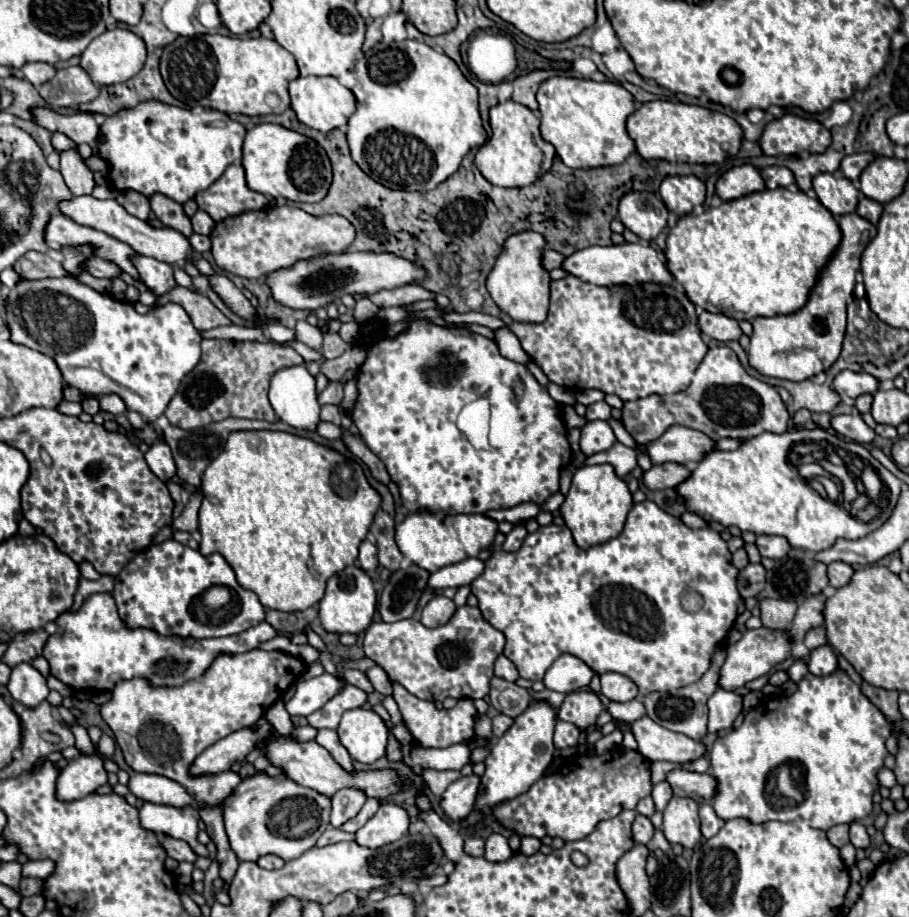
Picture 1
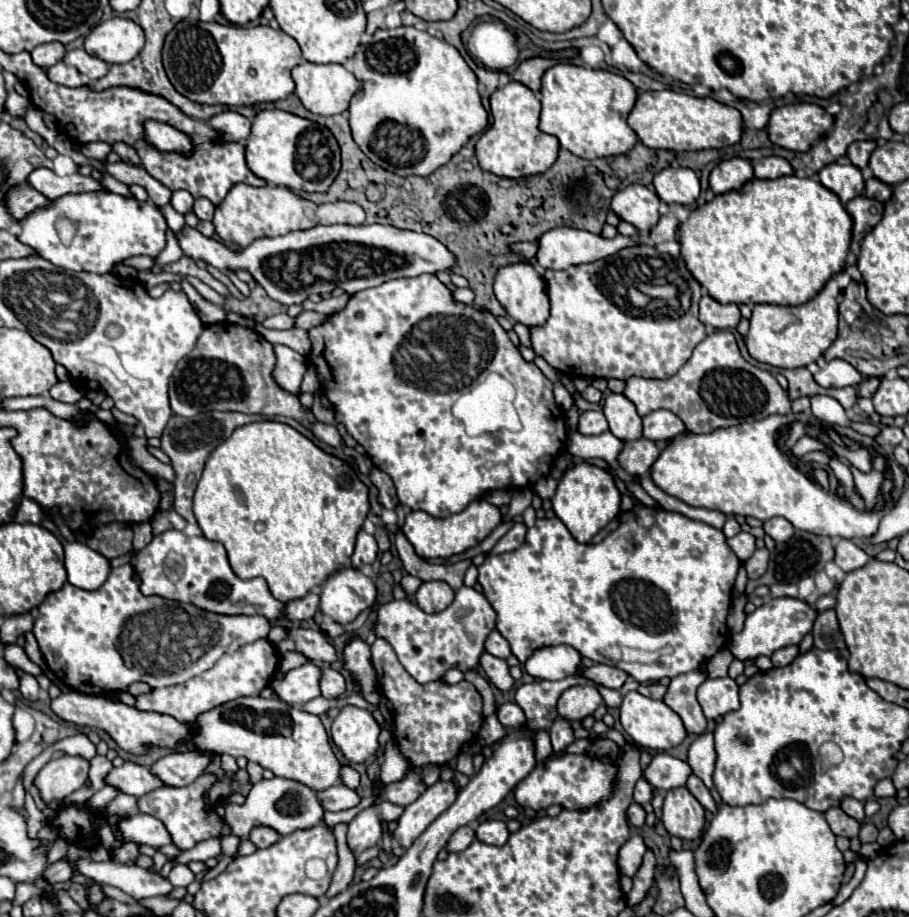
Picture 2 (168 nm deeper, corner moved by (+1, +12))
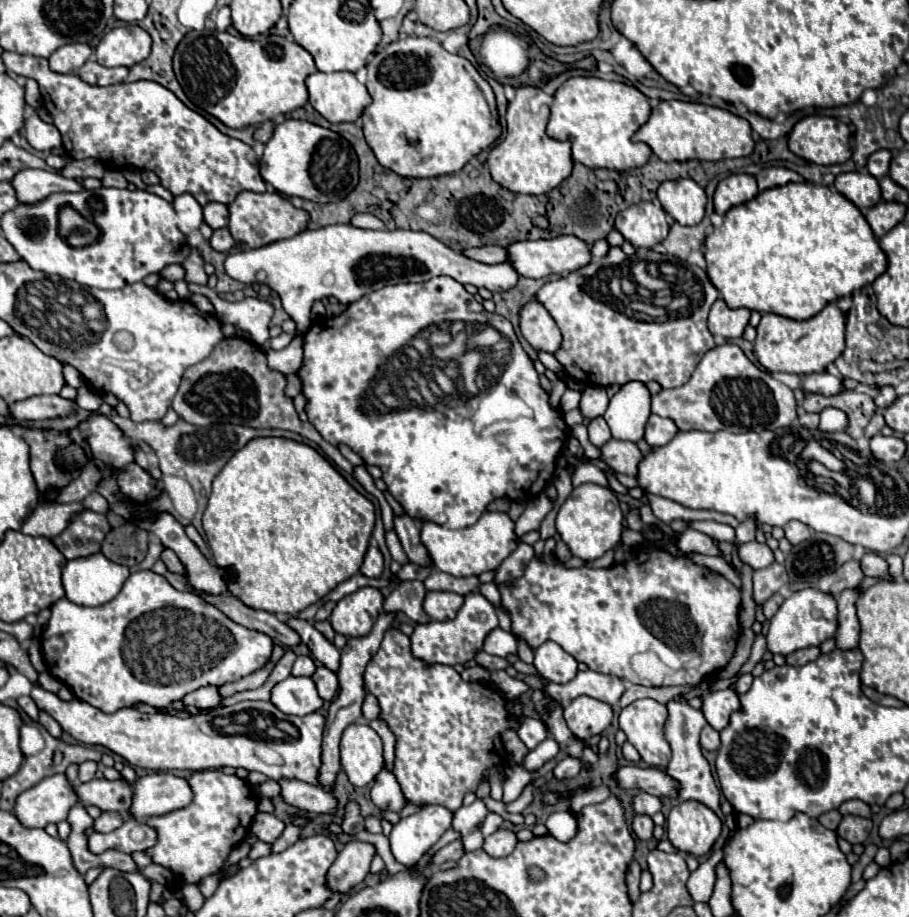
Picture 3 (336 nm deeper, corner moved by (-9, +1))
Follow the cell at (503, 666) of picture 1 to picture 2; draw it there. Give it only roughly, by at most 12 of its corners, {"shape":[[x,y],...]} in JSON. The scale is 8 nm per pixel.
{"shape":[[493,630],[485,650],[497,658],[511,654],[509,642]]}

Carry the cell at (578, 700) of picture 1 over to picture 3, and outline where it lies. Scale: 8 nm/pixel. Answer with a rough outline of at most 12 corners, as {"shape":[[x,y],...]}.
{"shape":[[581,695],[565,707],[577,739],[599,735],[613,719],[611,705]]}

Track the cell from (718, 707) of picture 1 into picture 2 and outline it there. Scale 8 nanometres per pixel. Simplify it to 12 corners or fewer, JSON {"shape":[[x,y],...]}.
{"shape":[[729,676],[707,678],[697,698],[709,720],[739,708]]}

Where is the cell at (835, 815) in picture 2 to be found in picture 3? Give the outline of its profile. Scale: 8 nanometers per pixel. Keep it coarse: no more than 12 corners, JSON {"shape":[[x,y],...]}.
{"shape":[[845,815],[837,835],[851,845],[869,837],[871,821]]}

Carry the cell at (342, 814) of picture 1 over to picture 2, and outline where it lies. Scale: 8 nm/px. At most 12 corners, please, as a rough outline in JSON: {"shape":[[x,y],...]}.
{"shape":[[351,766],[341,768],[341,782],[349,788],[359,786],[359,774]]}

